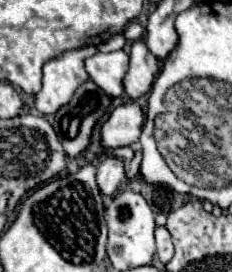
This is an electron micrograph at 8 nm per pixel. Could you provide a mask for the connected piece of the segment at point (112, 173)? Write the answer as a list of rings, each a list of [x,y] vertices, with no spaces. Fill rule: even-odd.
[[[105,158],[97,166],[97,186],[103,196],[117,192],[119,184],[125,180],[125,164],[119,158]]]

